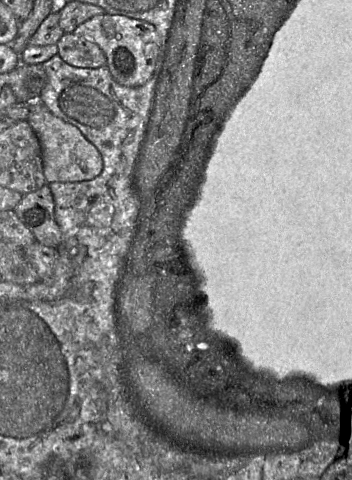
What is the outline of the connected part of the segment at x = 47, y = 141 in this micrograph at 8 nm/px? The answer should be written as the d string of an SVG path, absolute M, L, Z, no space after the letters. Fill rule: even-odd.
M43 103L36 106L36 110L30 113L27 121L40 141L47 184L92 180L101 173L103 161L97 148L77 127L53 115Z

